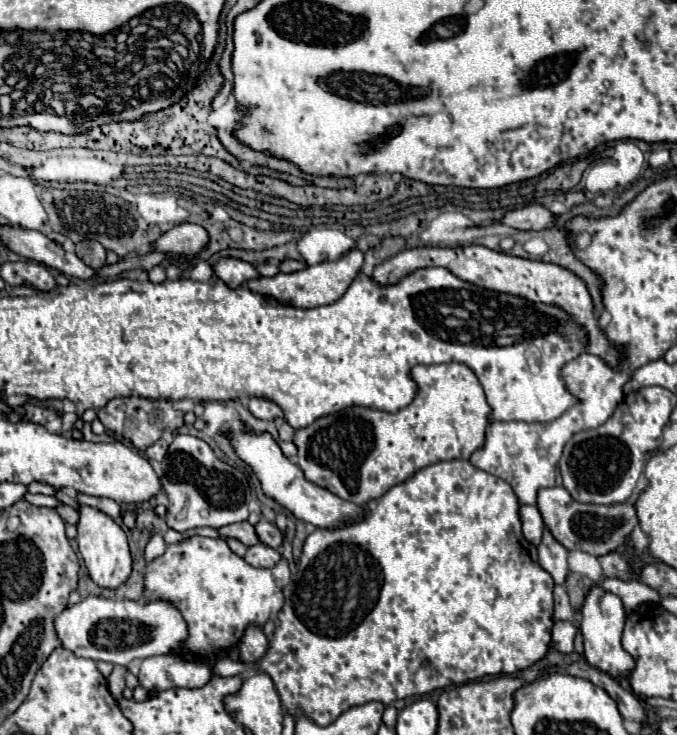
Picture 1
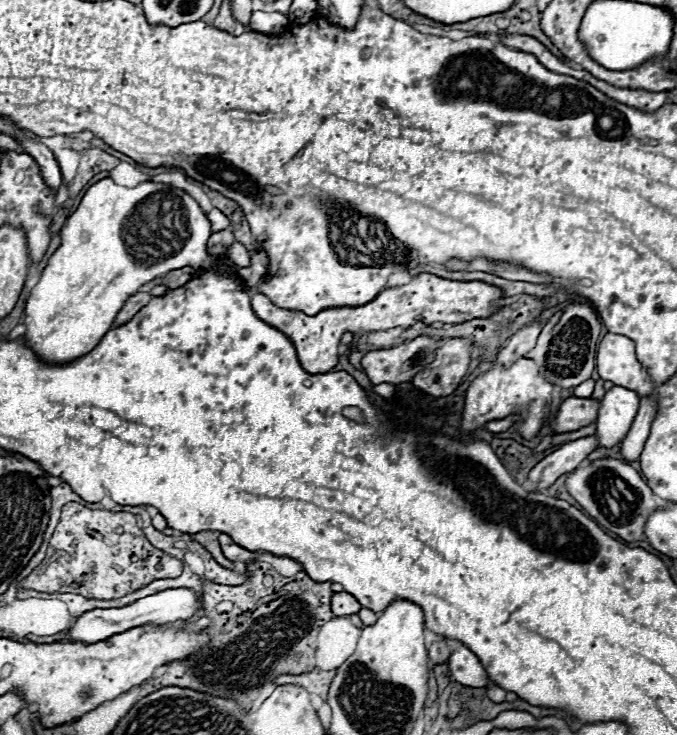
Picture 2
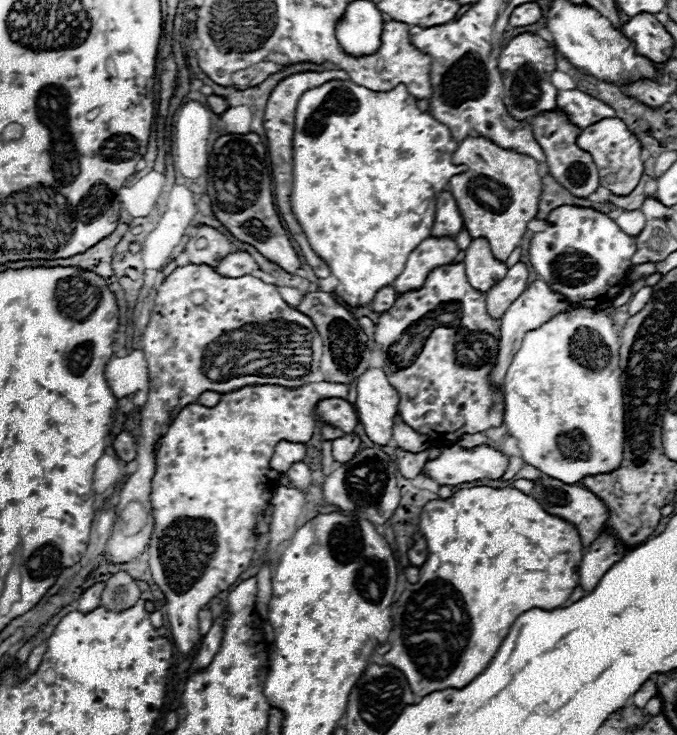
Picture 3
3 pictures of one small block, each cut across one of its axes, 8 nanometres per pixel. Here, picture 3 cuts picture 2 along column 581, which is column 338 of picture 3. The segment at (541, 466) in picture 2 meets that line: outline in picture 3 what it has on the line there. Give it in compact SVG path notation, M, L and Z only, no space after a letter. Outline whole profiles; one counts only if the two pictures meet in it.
M346 434L344 438L336 438L332 440L332 458L336 462L348 462L352 460L352 456L356 456L360 448L360 438L354 434Z

